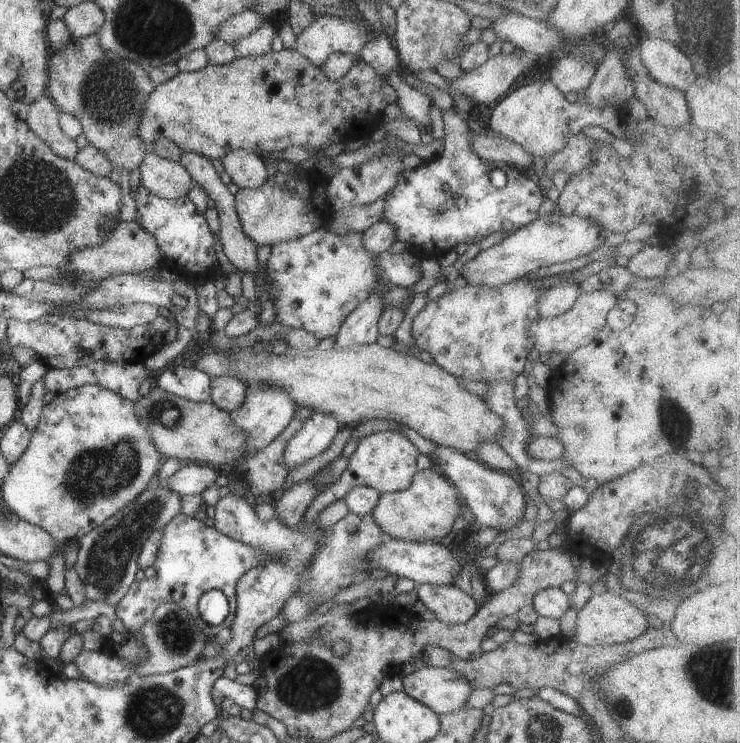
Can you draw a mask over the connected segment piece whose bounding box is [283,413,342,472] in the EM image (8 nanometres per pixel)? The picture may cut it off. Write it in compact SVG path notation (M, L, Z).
M314 413L310 419L305 420L300 431L285 445L283 464L288 472L327 450L341 428L338 420L329 413Z

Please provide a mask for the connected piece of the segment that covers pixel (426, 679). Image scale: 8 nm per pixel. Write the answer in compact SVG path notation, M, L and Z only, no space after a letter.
M445 667L420 668L401 680L407 696L439 716L466 708L466 700L473 692L458 672Z

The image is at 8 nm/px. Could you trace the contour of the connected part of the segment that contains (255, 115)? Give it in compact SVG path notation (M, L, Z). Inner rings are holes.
M283 48L260 57L235 57L223 66L207 65L198 71L179 71L173 78L156 85L147 97L137 125L137 136L148 147L167 139L183 153L197 153L211 161L222 159L237 149L258 156L281 152L293 145L320 150L333 142L355 144L369 140L373 130L383 123L384 108L396 100L395 89L364 60L356 60L339 80L329 80L322 68L306 61L297 51Z

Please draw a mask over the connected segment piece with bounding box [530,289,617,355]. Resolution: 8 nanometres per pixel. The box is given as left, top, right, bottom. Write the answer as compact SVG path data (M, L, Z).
M604 289L584 291L580 293L574 306L568 312L556 316L556 318L542 318L540 316L536 318L532 322L530 332L532 332L538 352L546 352L546 354L562 352L562 354L569 355L577 348L592 342L596 338L596 333L600 332L606 325L606 316L612 305L616 304L616 299L615 294Z

